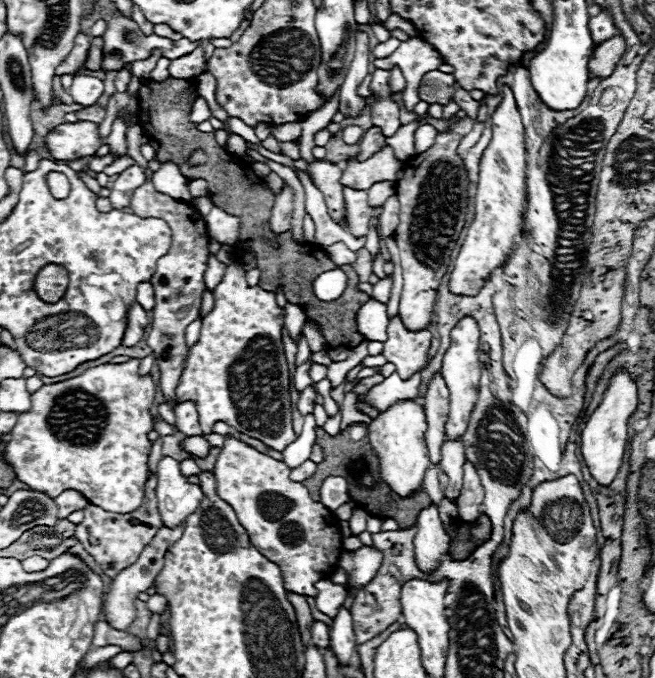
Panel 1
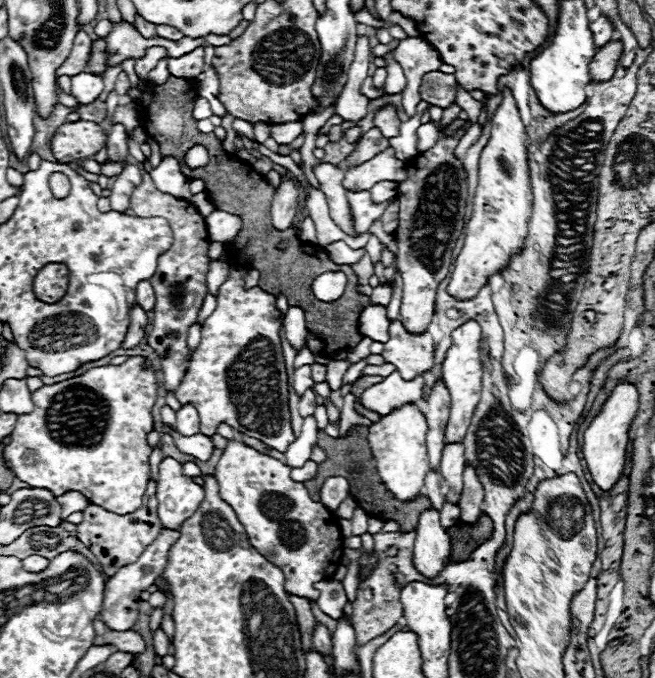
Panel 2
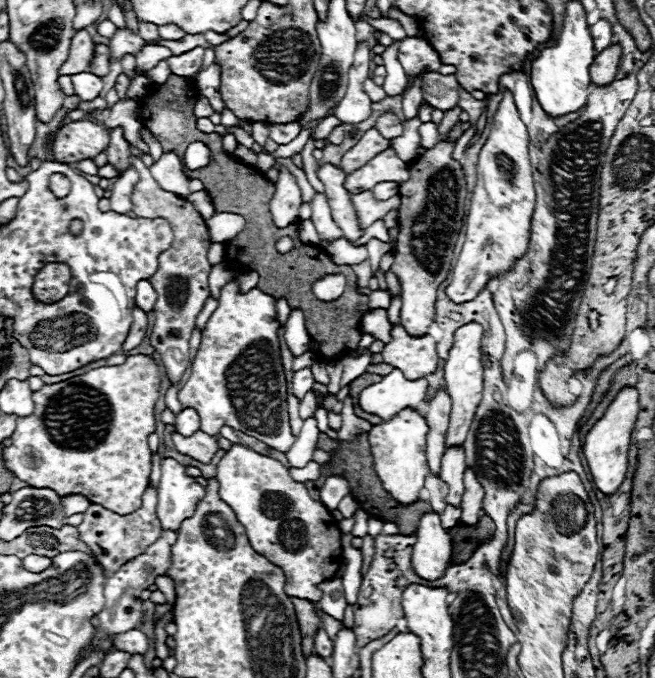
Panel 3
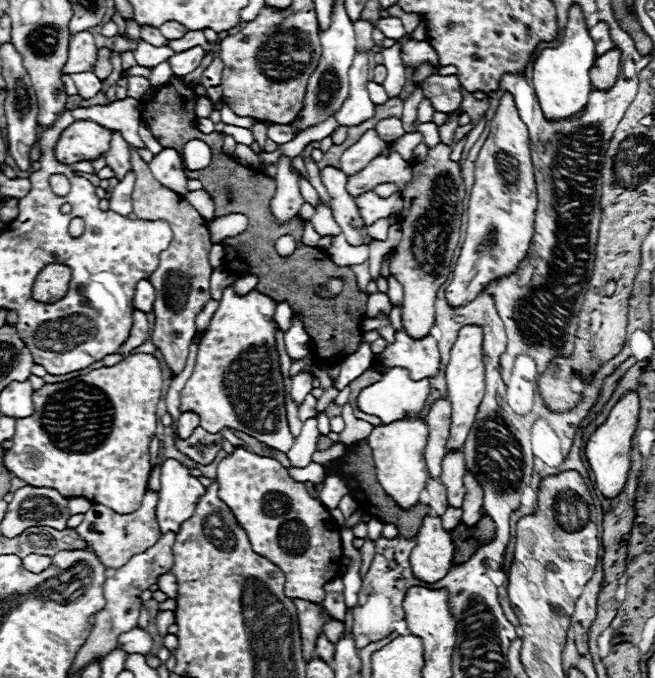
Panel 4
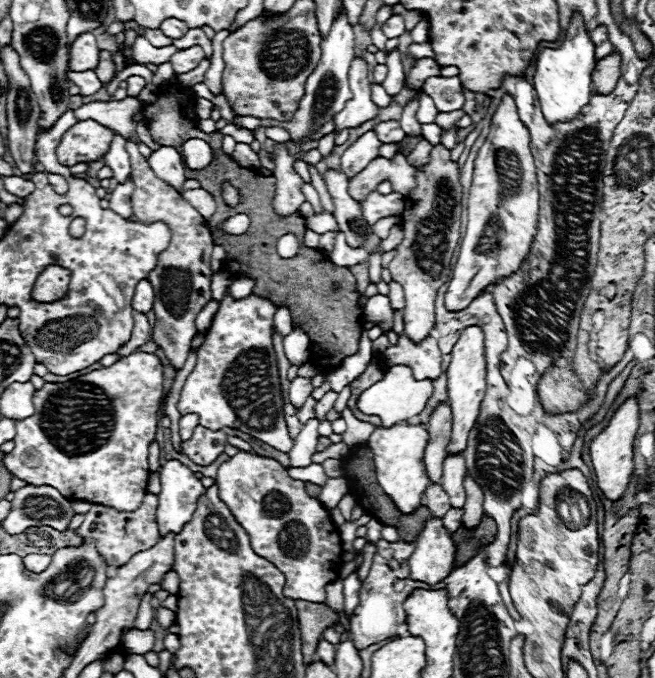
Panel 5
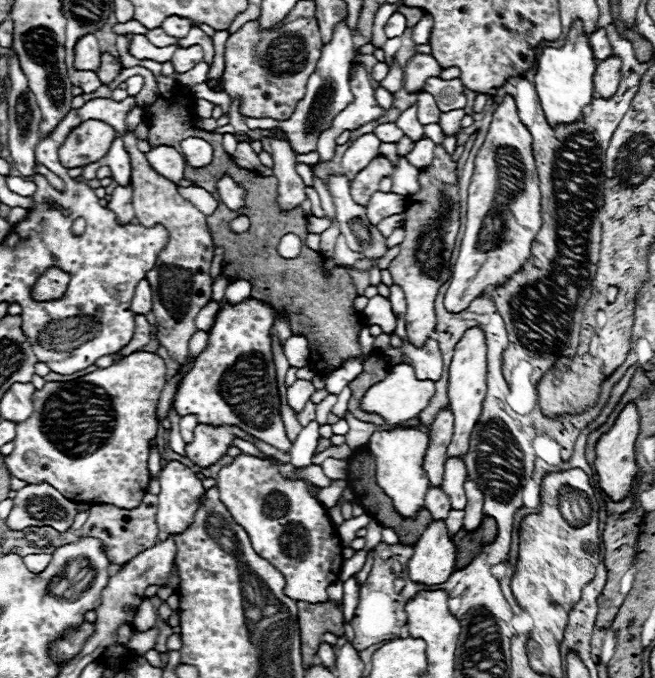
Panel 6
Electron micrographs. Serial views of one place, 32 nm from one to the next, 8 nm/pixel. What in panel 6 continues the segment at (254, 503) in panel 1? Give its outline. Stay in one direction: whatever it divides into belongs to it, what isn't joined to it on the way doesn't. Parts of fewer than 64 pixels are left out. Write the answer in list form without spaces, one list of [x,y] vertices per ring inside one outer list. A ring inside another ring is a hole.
[[[240,454],[234,458],[232,464],[220,468],[216,486],[224,506],[232,512],[234,520],[248,532],[256,554],[264,556],[276,570],[284,574],[286,578],[284,594],[292,600],[304,600],[312,604],[326,602],[328,600],[326,588],[338,580],[342,568],[342,544],[326,508],[314,496],[310,496],[306,482],[284,478],[278,472],[278,466],[272,464],[270,460],[262,460],[250,454]]]

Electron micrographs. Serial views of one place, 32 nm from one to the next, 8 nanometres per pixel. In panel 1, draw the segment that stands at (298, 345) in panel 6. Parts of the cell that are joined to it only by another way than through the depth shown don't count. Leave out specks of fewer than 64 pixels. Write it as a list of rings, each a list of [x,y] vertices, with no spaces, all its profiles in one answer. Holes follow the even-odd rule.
[[[286,304],[286,318],[284,318],[284,326],[288,328],[290,336],[296,340],[302,334],[302,326],[304,326],[306,314],[304,308],[300,308],[298,304]]]

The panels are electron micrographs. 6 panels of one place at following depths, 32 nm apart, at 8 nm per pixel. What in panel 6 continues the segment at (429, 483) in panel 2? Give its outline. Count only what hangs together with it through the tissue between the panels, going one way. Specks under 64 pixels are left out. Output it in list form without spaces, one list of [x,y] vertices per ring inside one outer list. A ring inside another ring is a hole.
[[[428,488],[426,496],[424,496],[424,506],[428,508],[428,512],[432,514],[434,520],[444,520],[450,512],[450,500],[444,494],[442,488]]]

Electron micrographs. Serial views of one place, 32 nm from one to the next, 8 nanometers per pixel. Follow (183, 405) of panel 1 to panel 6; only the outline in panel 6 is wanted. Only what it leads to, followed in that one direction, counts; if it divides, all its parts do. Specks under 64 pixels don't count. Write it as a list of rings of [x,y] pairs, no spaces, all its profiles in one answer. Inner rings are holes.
[[[188,414],[188,416],[182,416],[180,418],[180,434],[182,434],[182,440],[184,442],[190,442],[192,440],[192,434],[194,434],[196,424],[198,424],[198,418],[194,414]]]

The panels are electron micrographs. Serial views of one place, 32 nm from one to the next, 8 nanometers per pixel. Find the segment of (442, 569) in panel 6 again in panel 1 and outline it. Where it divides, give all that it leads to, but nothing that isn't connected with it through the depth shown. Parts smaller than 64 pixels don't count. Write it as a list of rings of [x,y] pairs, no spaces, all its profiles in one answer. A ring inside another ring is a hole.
[[[434,504],[420,510],[420,516],[416,520],[416,530],[418,530],[414,540],[416,562],[420,570],[432,572],[438,566],[438,560],[442,560],[444,554],[448,554],[448,544],[450,544],[450,536],[446,534],[438,508]]]

